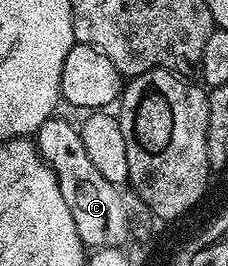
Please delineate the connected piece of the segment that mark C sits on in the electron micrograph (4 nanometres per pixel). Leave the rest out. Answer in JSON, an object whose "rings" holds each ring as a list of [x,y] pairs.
{"rings":[[[60,115],[48,117],[46,123],[34,134],[35,146],[39,149],[39,156],[43,158],[48,167],[57,175],[57,183],[61,187],[61,195],[65,198],[65,204],[69,206],[69,212],[73,214],[73,223],[77,223],[77,235],[81,235],[84,246],[96,249],[114,249],[122,246],[123,240],[128,240],[129,223],[125,223],[125,211],[121,207],[121,192],[97,167],[93,167],[93,159],[85,152],[85,143],[81,143],[81,135],[78,128],[70,125],[65,118]]]}

